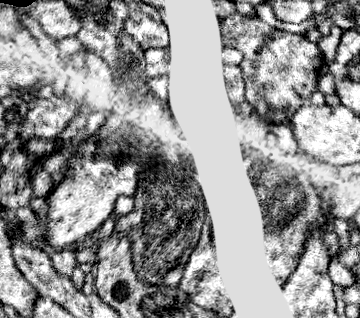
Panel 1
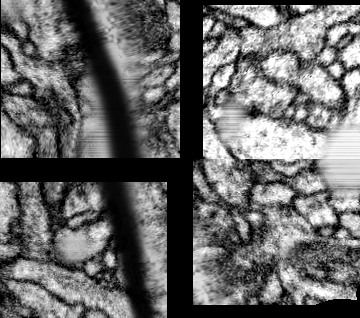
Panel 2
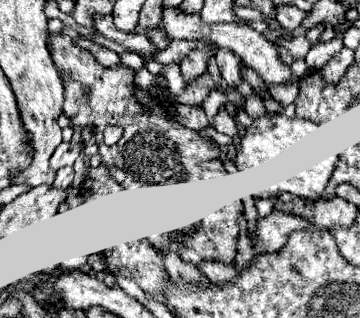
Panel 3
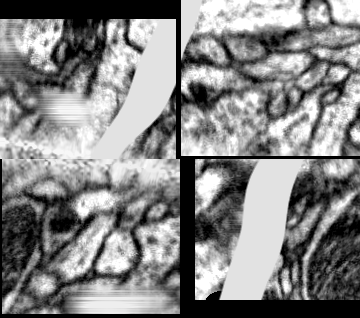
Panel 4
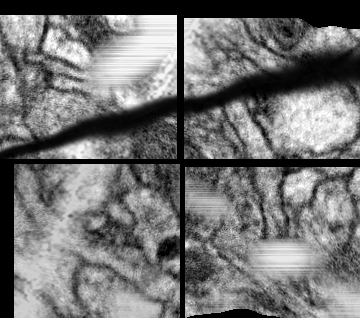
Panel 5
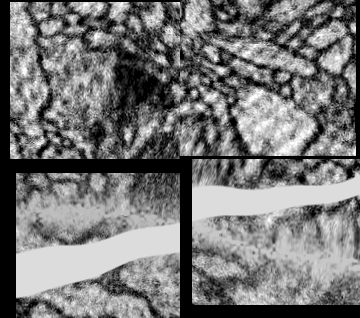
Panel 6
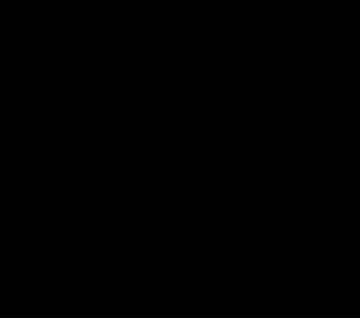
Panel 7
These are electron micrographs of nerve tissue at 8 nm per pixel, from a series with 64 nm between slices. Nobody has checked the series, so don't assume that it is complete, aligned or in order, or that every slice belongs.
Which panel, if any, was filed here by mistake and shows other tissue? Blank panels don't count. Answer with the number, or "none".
4

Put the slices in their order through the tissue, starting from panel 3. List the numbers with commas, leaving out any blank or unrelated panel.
3, 6, 2, 5, 1

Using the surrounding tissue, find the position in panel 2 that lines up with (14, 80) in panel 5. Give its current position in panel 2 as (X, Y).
(28, 37)

